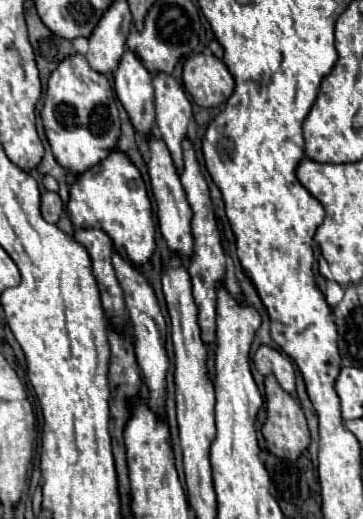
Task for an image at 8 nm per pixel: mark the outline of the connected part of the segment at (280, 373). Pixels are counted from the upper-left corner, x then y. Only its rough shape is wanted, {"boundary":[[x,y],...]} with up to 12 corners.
{"boundary":[[259,346],[253,362],[295,396],[295,370],[275,348]]}

